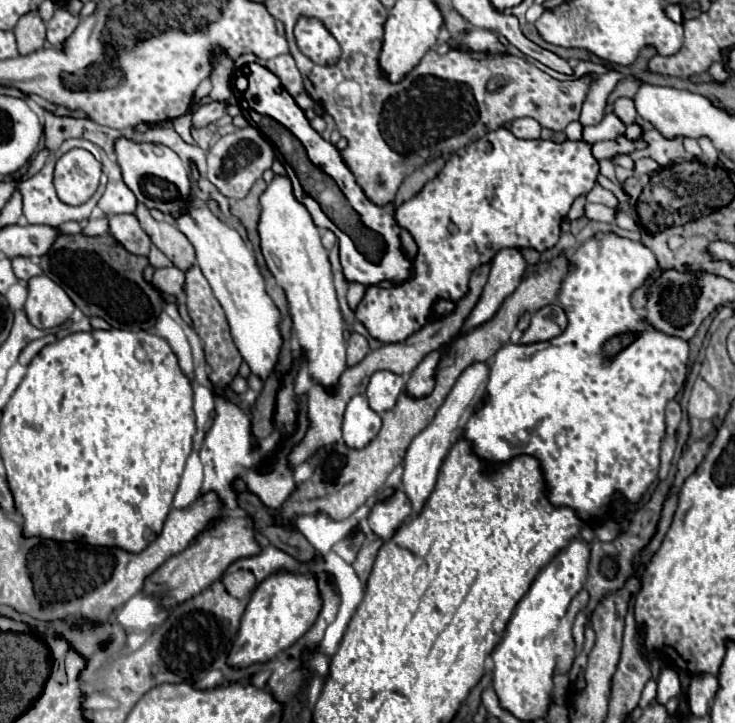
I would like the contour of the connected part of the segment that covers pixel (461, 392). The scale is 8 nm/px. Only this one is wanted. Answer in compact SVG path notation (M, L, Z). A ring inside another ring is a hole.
M477 363L477 365L471 365L469 369L465 369L461 373L461 377L457 379L455 387L451 389L451 393L447 395L445 403L441 405L441 409L437 411L435 419L411 441L409 449L407 449L407 455L405 455L405 461L403 461L403 477L401 477L401 489L407 493L411 505L413 505L413 511L421 511L423 503L427 501L427 497L431 495L433 487L435 487L435 481L437 481L437 473L439 473L439 467L441 463L445 461L453 441L459 437L461 433L461 427L465 425L465 421L469 419L471 415L471 407L473 403L477 401L477 397L481 397L481 393L485 391L485 377L489 377L489 371L487 371L487 365L485 363Z

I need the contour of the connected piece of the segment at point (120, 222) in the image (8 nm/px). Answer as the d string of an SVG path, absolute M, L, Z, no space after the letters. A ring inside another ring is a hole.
M133 213L111 215L109 217L109 233L133 255L149 255L151 237L143 231L139 219Z

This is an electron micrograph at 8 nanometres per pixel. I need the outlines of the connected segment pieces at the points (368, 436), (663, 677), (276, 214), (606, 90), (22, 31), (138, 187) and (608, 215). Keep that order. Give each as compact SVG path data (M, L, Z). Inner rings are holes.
M355 395L343 417L343 441L353 447L365 447L381 429L381 417L369 407L365 395Z
M664 667L657 679L659 689L657 689L657 697L655 703L665 705L671 698L677 697L681 693L681 685L675 670Z
M275 175L261 195L261 217L257 231L261 237L261 253L265 263L277 285L285 291L293 329L305 353L307 369L313 379L331 389L339 375L347 369L343 315L335 297L331 265L327 251L321 245L319 229L309 217L305 205L295 199L291 179L287 175Z
M609 69L605 75L601 75L589 89L589 95L585 99L583 111L581 111L581 125L597 125L603 117L605 117L605 107L607 107L607 99L613 93L613 89L617 87L617 83L625 79L623 73Z
M27 13L13 29L17 39L19 55L29 55L45 45L45 23L41 21L39 13Z
M119 137L115 141L115 155L123 181L135 193L137 201L145 203L149 209L161 209L171 217L177 217L177 213L185 211L185 199L191 193L191 185L185 163L177 153L161 143L135 143L127 137Z
M589 203L587 209L591 209L591 213L585 211L585 215L587 215L589 219L595 219L595 221L607 221L607 223L613 223L613 219L615 219L615 209L609 209L609 207L605 207L605 205Z

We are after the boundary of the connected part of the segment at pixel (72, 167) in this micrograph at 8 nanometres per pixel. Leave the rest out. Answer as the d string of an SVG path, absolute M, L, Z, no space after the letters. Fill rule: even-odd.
M71 149L55 165L55 189L63 203L81 205L99 187L101 163L85 149Z

